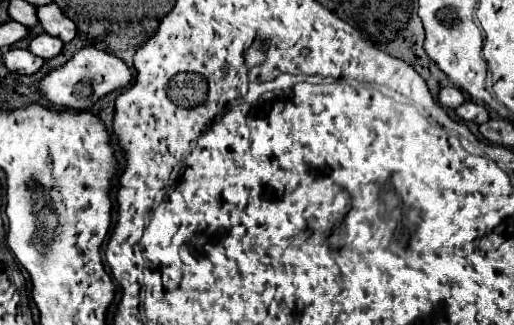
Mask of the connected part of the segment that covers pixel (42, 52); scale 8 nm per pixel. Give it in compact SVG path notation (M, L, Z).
M38 34L38 36L34 36L34 38L30 40L28 50L30 50L32 54L48 60L48 58L54 58L54 56L62 50L62 46L64 46L62 40L52 38L50 34Z

